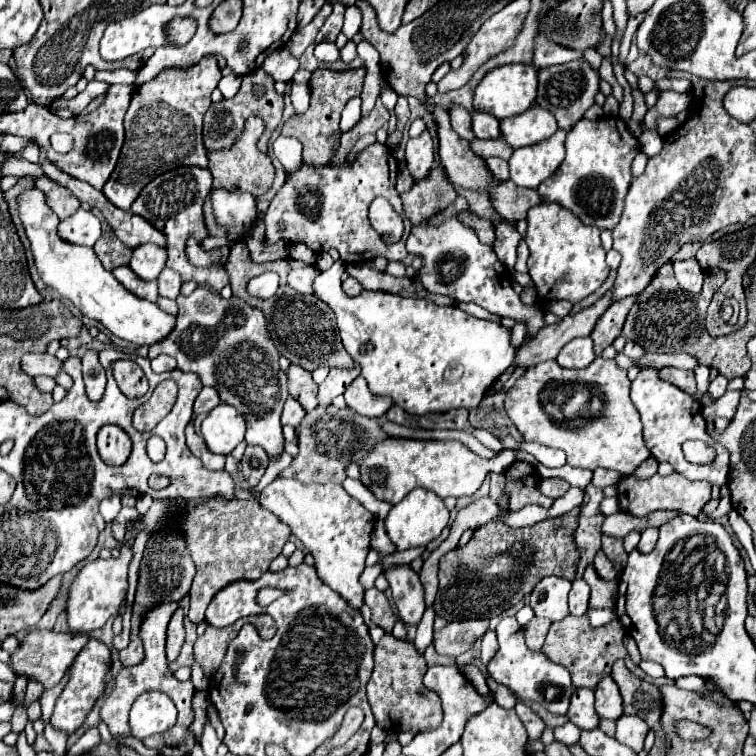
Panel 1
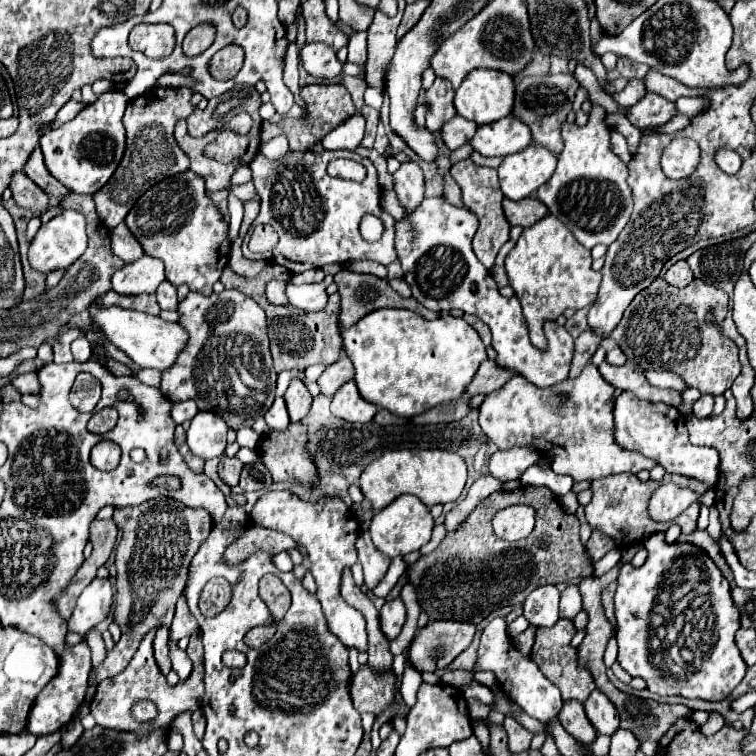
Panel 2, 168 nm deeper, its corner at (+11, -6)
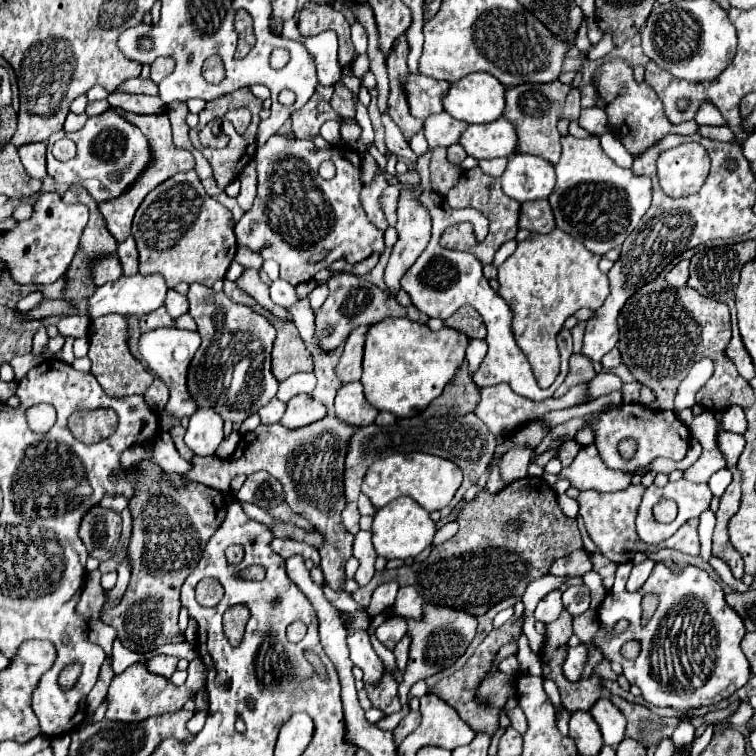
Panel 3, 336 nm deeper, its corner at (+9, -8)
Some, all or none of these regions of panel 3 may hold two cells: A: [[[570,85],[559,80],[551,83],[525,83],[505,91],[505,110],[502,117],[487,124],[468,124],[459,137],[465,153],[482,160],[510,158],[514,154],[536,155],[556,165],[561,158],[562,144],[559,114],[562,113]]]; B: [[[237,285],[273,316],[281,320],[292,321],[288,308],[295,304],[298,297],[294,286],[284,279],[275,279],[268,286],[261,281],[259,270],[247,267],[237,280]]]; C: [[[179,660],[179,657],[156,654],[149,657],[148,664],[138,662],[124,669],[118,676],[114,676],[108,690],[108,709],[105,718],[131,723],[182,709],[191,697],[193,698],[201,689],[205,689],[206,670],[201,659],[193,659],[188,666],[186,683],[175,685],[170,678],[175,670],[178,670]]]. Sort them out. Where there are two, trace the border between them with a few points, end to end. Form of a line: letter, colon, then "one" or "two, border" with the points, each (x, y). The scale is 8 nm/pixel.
A: two, border (502, 116), (514, 126), (517, 137), (514, 153)
B: two, border (269, 286), (268, 294), (270, 298), (287, 309)
C: two, border (148, 664), (147, 668), (151, 672), (169, 678)

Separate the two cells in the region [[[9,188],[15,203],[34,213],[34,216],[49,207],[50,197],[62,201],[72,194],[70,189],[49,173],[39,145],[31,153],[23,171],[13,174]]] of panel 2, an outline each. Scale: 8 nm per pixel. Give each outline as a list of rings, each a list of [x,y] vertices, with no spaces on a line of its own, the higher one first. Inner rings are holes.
[[[38,145],[36,149],[33,150],[29,160],[24,166],[23,172],[27,175],[28,179],[31,179],[33,183],[39,186],[41,190],[45,191],[50,197],[55,197],[59,201],[65,200],[72,194],[70,189],[64,187],[62,183],[57,181],[51,173],[49,173],[47,166],[45,166],[44,155],[42,154],[42,149]]]
[[[23,171],[13,174],[9,188],[13,192],[12,199],[15,203],[19,207],[34,213],[34,216],[37,216],[37,213],[43,213],[49,207],[50,196],[33,183],[31,179],[28,179]]]

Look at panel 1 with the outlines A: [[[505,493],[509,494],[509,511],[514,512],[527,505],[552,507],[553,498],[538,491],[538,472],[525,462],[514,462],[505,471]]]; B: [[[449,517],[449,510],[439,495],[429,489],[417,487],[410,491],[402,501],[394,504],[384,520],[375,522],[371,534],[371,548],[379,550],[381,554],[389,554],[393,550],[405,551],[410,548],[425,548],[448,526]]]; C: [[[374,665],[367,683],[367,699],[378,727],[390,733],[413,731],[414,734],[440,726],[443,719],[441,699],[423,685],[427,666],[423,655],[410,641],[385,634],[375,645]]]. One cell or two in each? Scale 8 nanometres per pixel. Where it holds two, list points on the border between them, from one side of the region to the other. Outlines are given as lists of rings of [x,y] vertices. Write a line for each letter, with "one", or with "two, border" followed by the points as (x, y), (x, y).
A: one
B: two, border (383, 520), (384, 532), (396, 549)
C: one

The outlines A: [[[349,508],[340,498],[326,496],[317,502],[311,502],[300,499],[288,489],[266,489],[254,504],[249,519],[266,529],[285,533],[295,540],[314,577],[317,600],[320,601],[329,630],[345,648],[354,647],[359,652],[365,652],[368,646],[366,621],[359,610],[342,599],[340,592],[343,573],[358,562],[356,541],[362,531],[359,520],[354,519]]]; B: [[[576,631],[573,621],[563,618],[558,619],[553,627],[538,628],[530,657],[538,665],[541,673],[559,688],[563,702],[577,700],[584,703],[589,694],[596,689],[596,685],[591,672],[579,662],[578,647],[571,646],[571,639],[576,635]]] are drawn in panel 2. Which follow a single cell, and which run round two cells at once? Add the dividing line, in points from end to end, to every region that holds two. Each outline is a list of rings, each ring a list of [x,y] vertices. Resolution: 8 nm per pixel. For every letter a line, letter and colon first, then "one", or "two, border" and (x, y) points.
A: one
B: one

